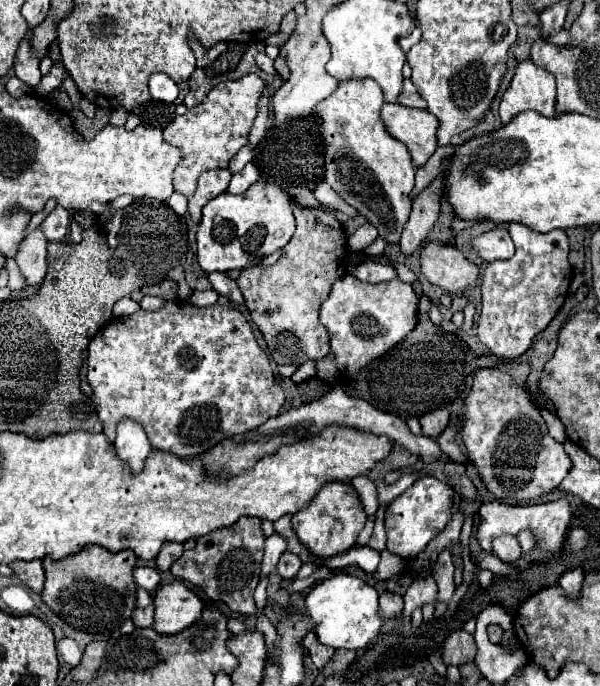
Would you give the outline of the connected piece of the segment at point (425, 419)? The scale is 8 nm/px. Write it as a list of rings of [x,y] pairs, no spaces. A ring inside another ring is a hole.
[[[438,408],[438,410],[424,414],[420,418],[420,426],[422,426],[422,432],[426,436],[438,438],[442,434],[442,430],[448,426],[448,420],[450,420],[450,412],[446,408]]]

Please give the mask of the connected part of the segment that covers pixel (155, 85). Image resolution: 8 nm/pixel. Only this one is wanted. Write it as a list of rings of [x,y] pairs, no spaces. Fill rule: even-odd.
[[[154,72],[148,80],[148,92],[154,100],[162,100],[162,102],[174,102],[178,96],[178,86],[176,82],[164,74],[164,72]]]

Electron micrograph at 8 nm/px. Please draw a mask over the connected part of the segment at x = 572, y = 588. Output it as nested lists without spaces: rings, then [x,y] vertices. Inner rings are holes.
[[[574,566],[572,570],[568,570],[568,572],[564,572],[564,574],[560,576],[560,584],[562,584],[562,588],[566,590],[566,594],[568,594],[568,592],[576,594],[576,592],[580,590],[580,586],[582,586],[582,578],[584,578],[582,568]]]

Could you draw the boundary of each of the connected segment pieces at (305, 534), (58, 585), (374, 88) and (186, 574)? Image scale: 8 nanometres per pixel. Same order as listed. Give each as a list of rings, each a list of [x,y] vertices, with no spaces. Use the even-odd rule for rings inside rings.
[[[330,482],[326,484],[314,498],[312,502],[296,512],[292,516],[292,526],[300,538],[300,542],[316,556],[320,558],[330,558],[334,554],[342,554],[350,550],[356,544],[356,536],[366,524],[366,512],[364,506],[352,488],[352,484],[344,482]]]
[[[88,544],[80,552],[72,554],[70,558],[54,561],[46,556],[42,563],[46,579],[42,600],[68,626],[72,626],[76,630],[82,630],[82,632],[90,632],[90,634],[112,634],[114,630],[118,630],[124,624],[124,620],[128,620],[132,616],[132,610],[136,606],[136,584],[134,584],[134,576],[132,576],[132,568],[136,566],[136,554],[134,552],[122,550],[122,552],[112,554],[102,546]]]
[[[370,78],[348,80],[348,82],[340,82],[338,90],[314,108],[314,114],[318,114],[320,132],[326,142],[326,182],[336,190],[336,194],[346,204],[354,206],[360,214],[364,214],[368,218],[368,222],[372,222],[378,228],[380,236],[388,244],[398,244],[404,224],[412,210],[410,192],[414,188],[414,170],[416,168],[410,160],[410,150],[402,142],[392,140],[392,136],[386,132],[382,118],[380,118],[382,104],[384,104],[382,88],[374,80],[370,80]]]
[[[242,516],[236,524],[232,524],[228,528],[220,528],[220,530],[210,532],[210,534],[202,536],[200,540],[196,540],[196,546],[192,550],[184,550],[182,558],[178,558],[170,570],[172,570],[174,578],[194,584],[214,602],[222,602],[222,592],[238,592],[238,596],[230,596],[230,600],[226,600],[226,606],[230,606],[232,610],[248,608],[246,614],[256,615],[258,618],[256,626],[266,638],[266,648],[272,650],[274,640],[276,640],[276,628],[266,618],[266,614],[258,612],[256,602],[254,602],[254,590],[260,580],[262,548],[264,548],[264,532],[260,528],[260,520]]]

